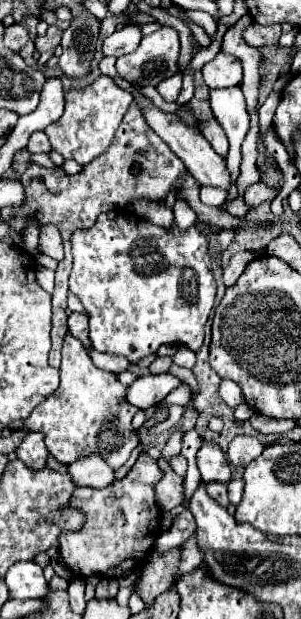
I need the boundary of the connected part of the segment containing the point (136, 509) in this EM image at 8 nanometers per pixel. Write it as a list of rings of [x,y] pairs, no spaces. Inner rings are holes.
[[[145,452],[137,458],[129,474],[107,488],[75,488],[71,508],[83,512],[85,522],[77,532],[59,534],[59,554],[63,548],[65,566],[77,576],[99,574],[105,578],[119,578],[125,572],[137,570],[155,546],[159,534],[161,510],[155,500],[155,486],[163,478],[163,470]]]

